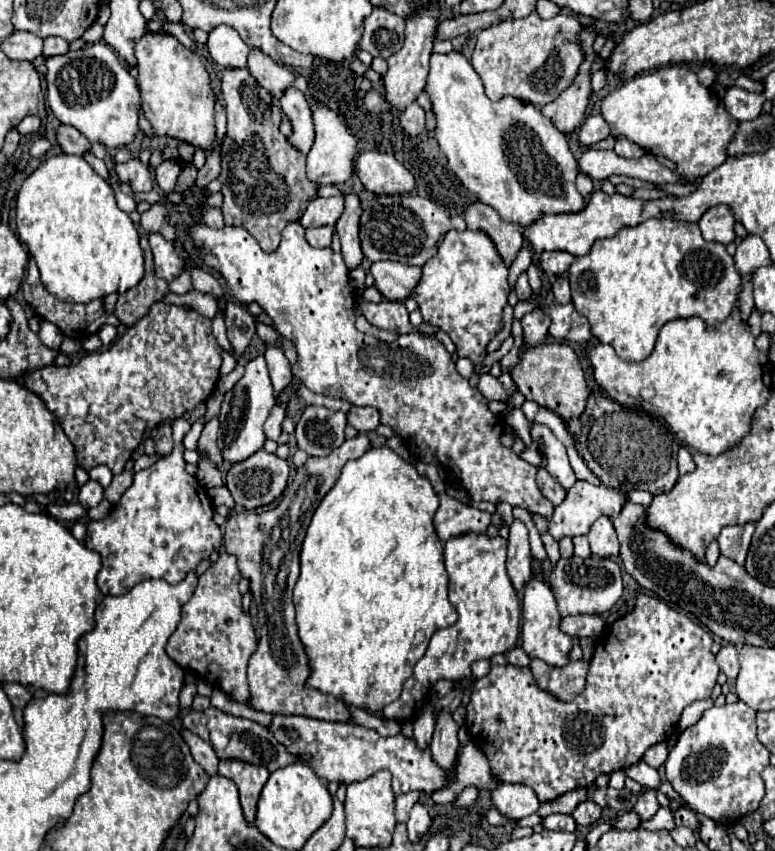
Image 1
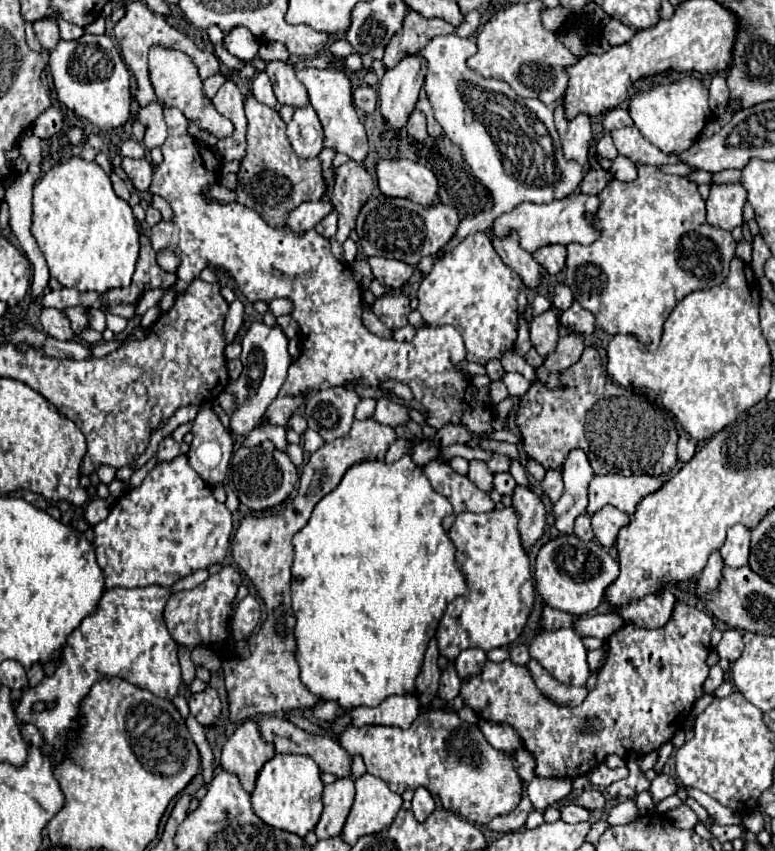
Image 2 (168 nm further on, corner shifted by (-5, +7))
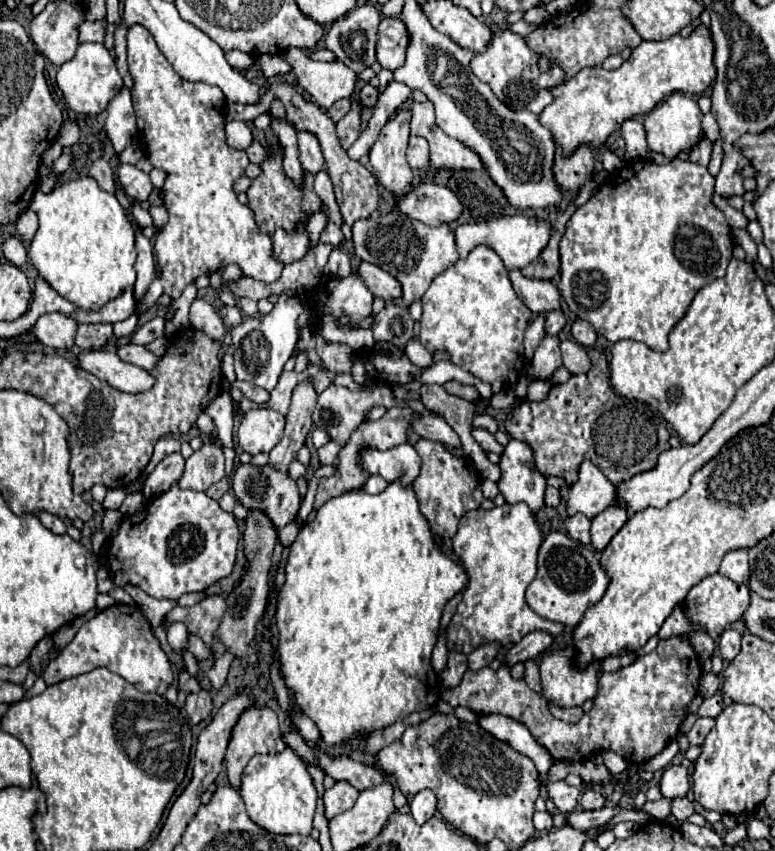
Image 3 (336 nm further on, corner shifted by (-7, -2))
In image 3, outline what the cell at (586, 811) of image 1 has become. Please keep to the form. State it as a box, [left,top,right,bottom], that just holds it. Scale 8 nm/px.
[580,788,606,810]

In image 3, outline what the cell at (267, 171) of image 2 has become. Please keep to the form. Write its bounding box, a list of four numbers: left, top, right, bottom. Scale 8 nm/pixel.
[248,144,322,232]

